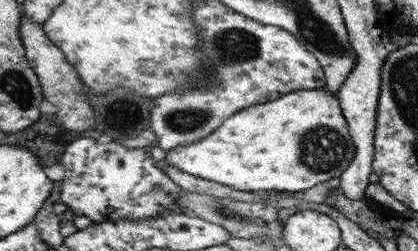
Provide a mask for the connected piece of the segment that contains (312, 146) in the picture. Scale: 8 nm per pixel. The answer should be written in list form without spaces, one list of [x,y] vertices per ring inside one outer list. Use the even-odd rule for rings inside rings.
[[[324,87],[294,91],[270,102],[243,108],[236,112],[236,116],[229,116],[211,135],[195,143],[166,151],[166,157],[156,162],[156,165],[160,169],[164,166],[175,166],[174,168],[180,168],[182,172],[188,172],[196,178],[217,182],[240,191],[286,191],[300,195],[302,191],[316,186],[318,182],[343,175],[355,154],[354,137],[343,115],[339,97]]]

